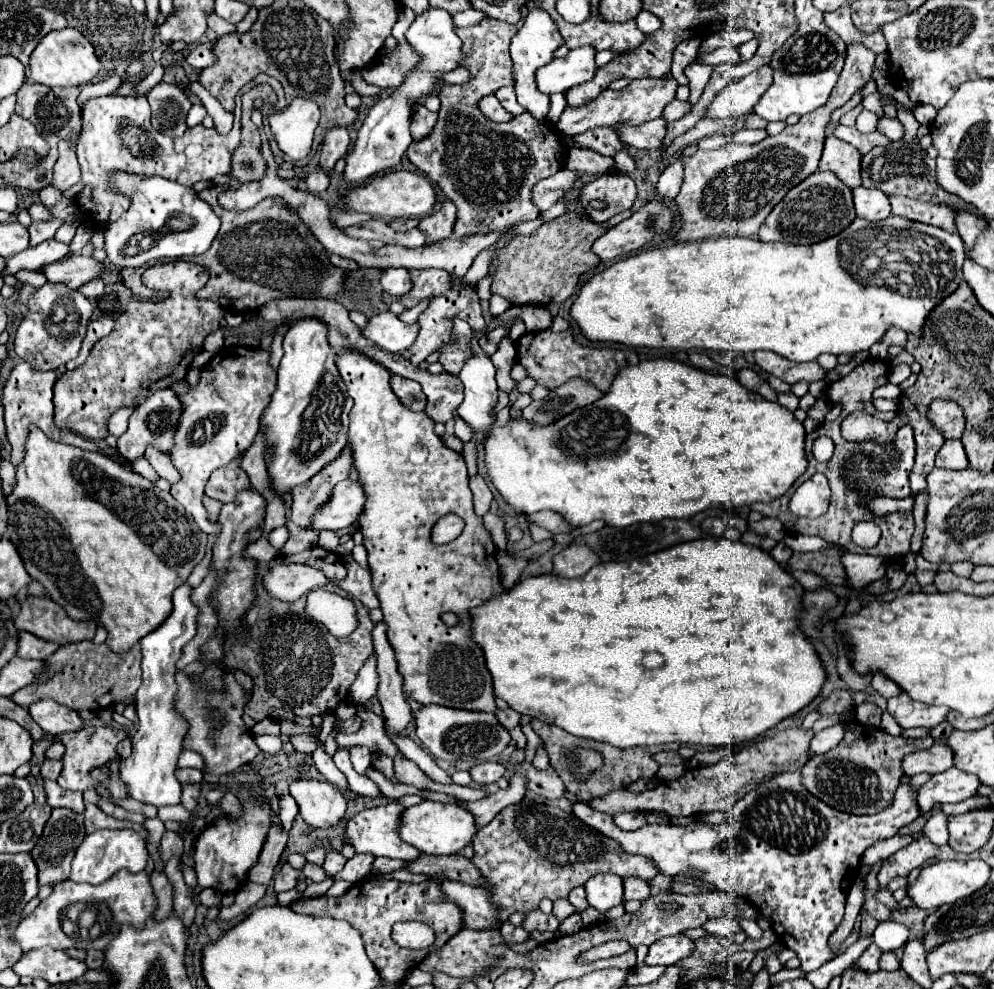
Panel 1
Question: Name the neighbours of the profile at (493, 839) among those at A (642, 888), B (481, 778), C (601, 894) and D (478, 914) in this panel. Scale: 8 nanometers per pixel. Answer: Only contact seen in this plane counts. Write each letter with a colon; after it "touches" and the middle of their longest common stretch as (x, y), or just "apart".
A: touches (637, 877)
B: apart
C: touches (604, 873)
D: touches (492, 902)

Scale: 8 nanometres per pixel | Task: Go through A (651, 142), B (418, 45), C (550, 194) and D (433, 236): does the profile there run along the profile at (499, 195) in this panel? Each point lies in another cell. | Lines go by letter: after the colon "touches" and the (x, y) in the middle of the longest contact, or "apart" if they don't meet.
A: apart
B: touches (462, 45)
C: touches (535, 183)
D: touches (456, 214)

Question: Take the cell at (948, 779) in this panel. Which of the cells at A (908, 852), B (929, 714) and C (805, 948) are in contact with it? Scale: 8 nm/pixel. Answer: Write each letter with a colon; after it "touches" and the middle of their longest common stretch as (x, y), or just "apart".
A: apart
B: apart
C: touches (916, 801)

